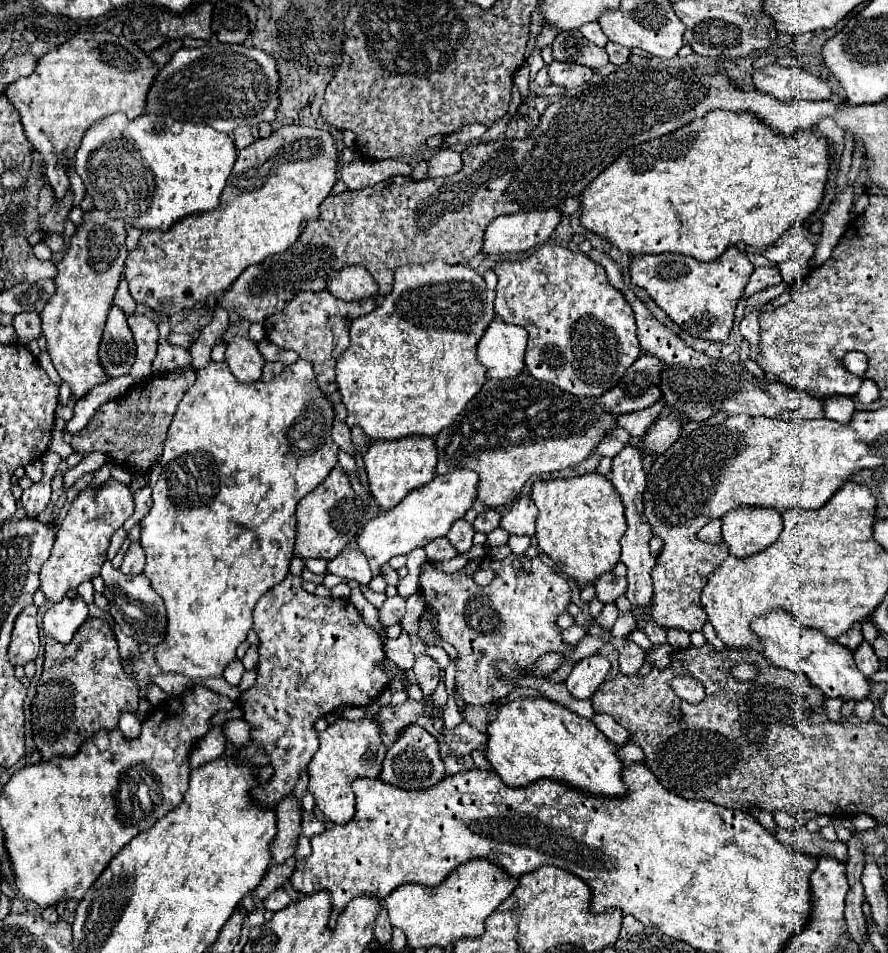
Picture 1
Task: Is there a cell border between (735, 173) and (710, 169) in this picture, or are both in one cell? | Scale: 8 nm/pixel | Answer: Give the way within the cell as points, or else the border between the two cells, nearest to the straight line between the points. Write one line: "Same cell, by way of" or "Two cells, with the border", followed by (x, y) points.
Same cell, by way of (724, 180)

